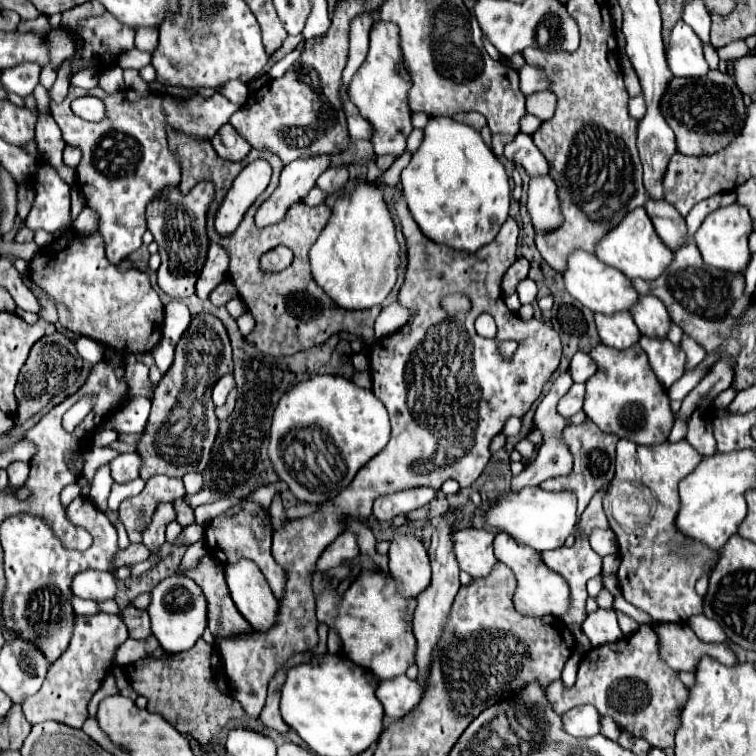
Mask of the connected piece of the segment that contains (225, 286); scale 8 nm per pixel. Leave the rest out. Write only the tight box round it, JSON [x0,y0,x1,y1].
[209,282,238,306]

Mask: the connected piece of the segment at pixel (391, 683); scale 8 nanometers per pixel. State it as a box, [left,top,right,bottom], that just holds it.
[376,674,422,720]

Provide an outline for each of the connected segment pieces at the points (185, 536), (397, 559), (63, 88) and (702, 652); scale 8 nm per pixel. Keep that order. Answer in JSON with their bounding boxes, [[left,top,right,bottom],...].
[[176,524,204,546],[390,532,430,598],[50,62,70,102],[654,624,736,672]]

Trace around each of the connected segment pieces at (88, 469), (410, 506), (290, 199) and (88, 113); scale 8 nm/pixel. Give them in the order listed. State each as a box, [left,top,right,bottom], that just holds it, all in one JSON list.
[[84,446,110,482],[374,488,436,522],[254,156,330,228],[72,96,104,120]]

